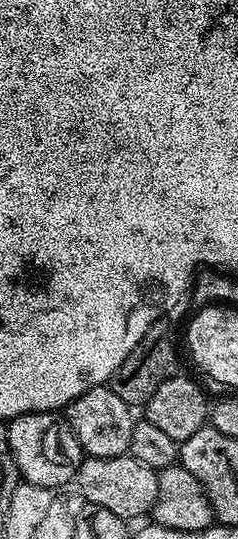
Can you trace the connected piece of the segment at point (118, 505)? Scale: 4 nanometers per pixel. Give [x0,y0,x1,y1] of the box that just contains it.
[77,457,159,520]

